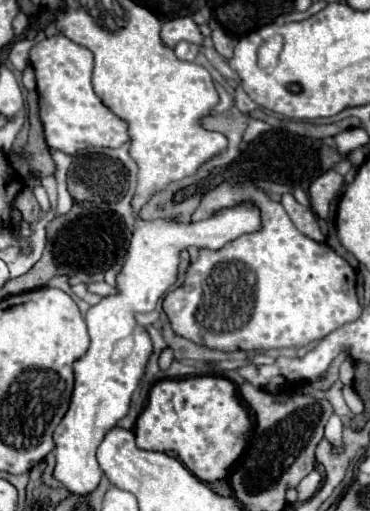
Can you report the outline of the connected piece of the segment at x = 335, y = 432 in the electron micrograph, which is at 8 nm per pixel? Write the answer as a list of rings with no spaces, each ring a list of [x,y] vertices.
[[[332,415],[328,419],[328,425],[326,425],[326,431],[324,431],[324,439],[332,441],[332,445],[336,445],[336,449],[340,449],[342,445],[342,421],[338,415]]]

